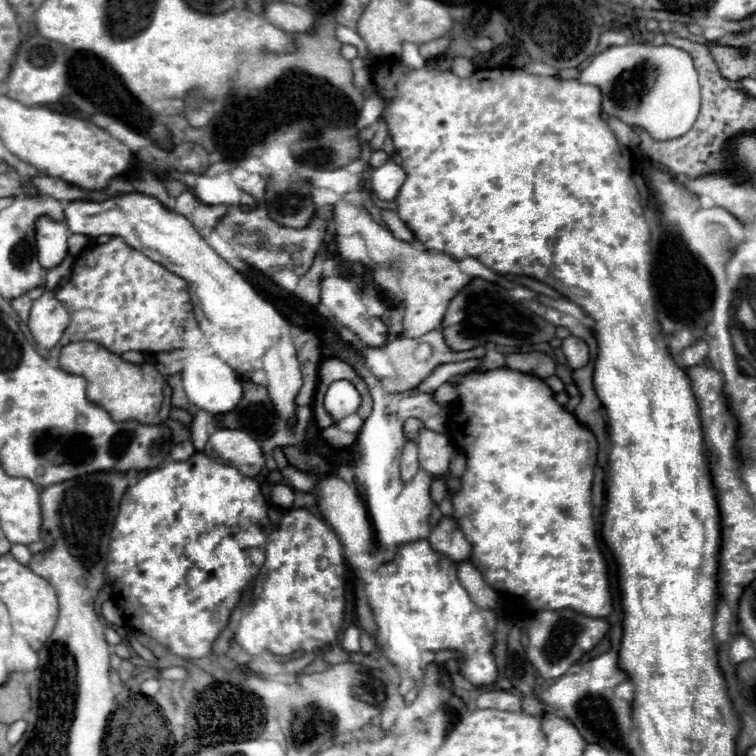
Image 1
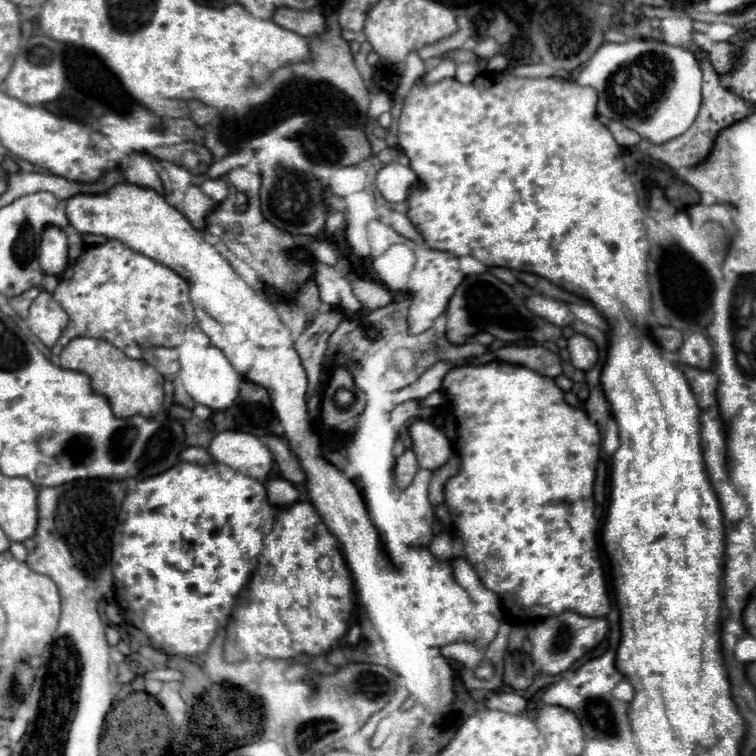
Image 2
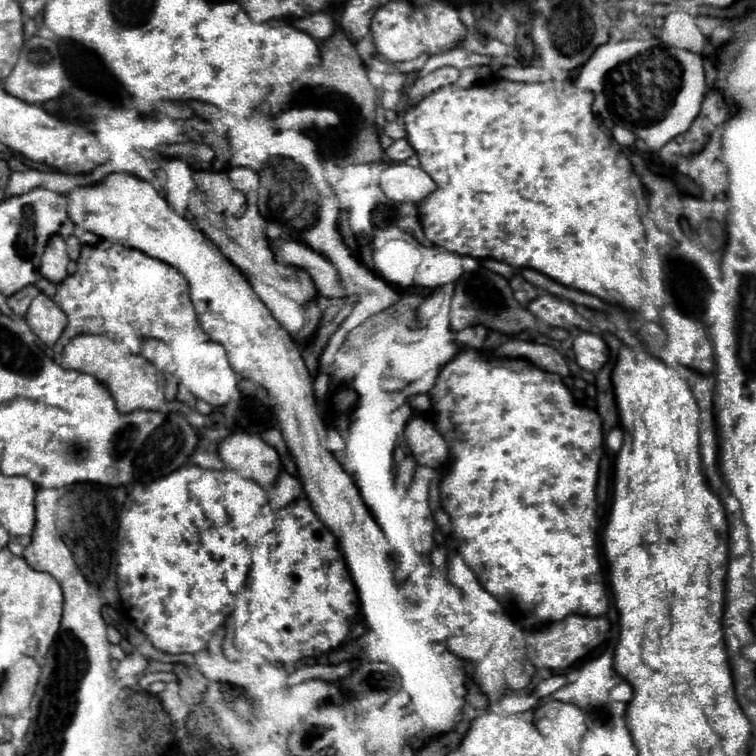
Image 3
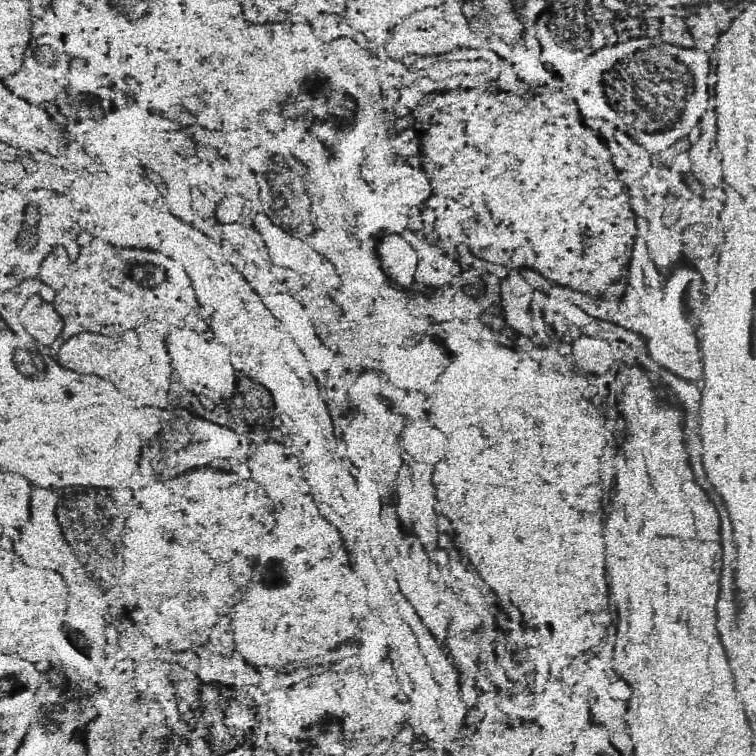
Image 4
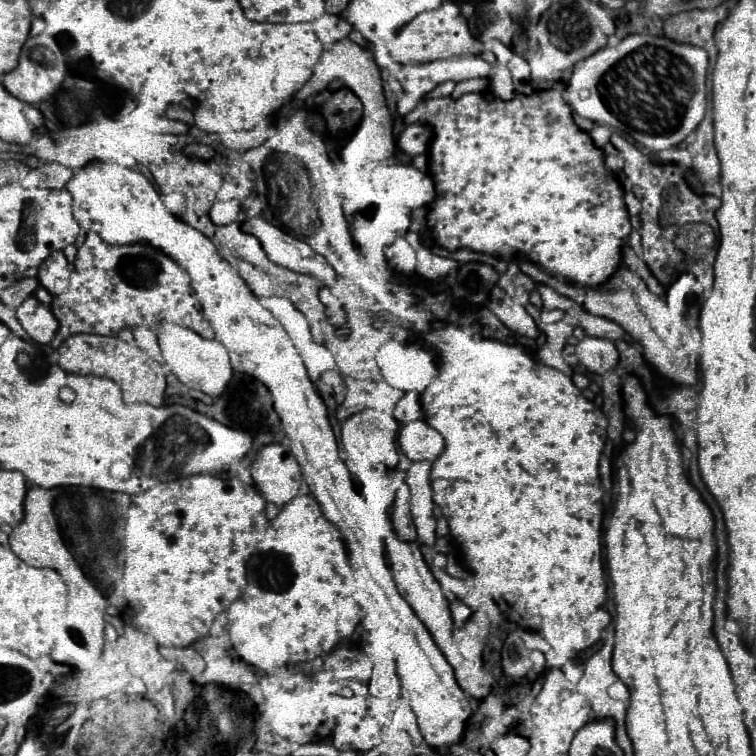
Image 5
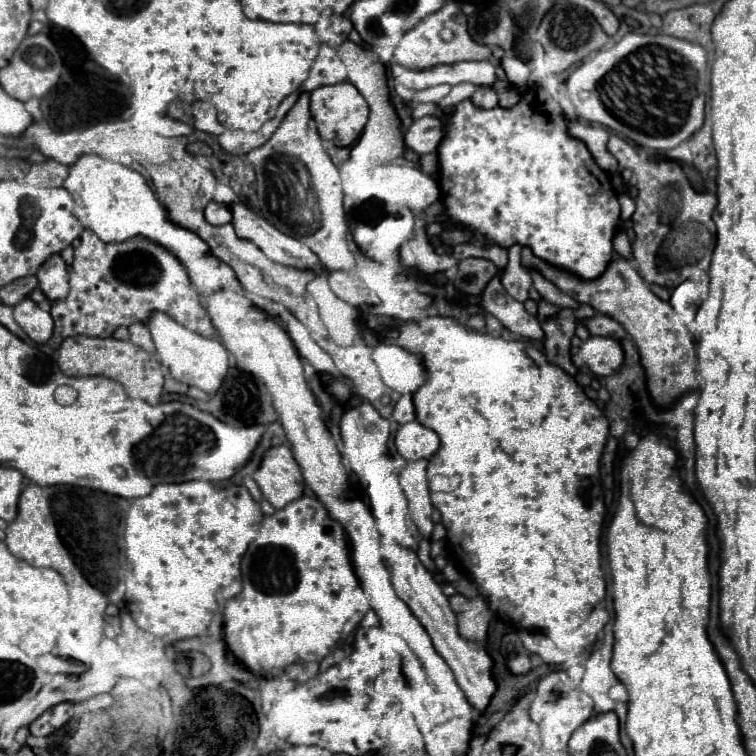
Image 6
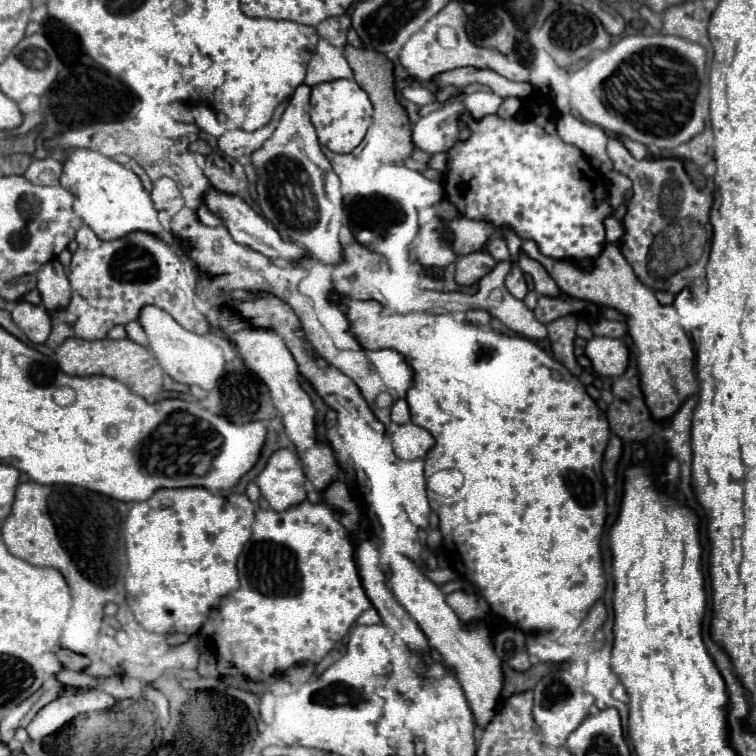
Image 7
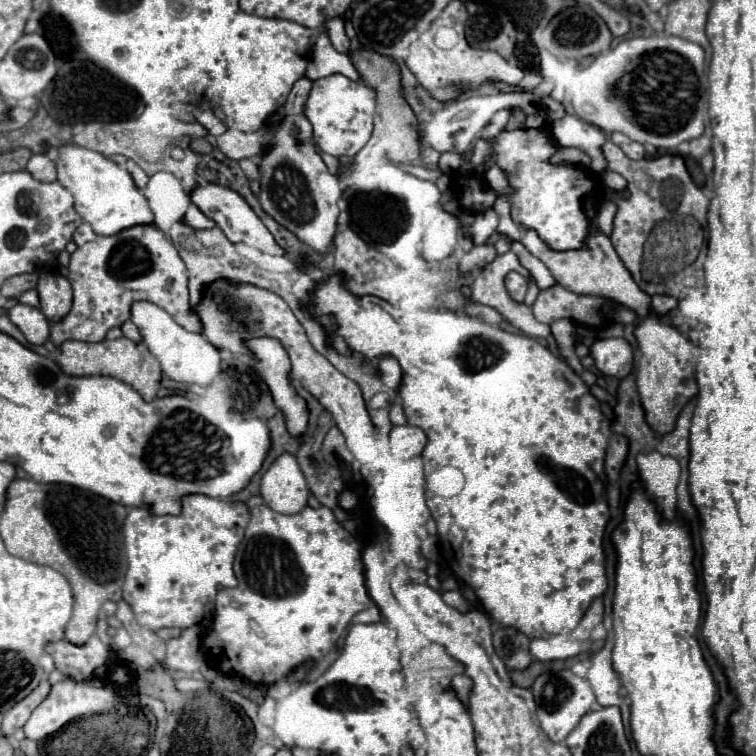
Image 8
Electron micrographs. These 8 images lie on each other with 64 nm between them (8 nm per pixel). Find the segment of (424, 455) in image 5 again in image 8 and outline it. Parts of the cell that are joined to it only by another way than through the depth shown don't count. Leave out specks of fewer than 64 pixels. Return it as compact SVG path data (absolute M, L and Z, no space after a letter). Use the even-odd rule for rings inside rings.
M394 426L390 432L390 450L398 458L412 458L418 456L426 446L426 436L416 426Z

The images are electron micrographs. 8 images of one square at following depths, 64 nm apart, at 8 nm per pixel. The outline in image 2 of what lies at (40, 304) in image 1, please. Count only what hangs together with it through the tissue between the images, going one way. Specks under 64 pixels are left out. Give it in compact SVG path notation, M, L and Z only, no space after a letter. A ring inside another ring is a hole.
M42 290L30 306L26 324L34 336L38 336L48 348L52 348L68 324L68 314L64 312L64 308L60 308L60 304L56 304L52 294Z

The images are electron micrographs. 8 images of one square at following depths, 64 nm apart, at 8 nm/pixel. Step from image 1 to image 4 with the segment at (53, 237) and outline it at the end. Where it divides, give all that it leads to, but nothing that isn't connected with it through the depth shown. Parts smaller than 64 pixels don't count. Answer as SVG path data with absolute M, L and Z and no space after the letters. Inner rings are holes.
M52 248L52 252L48 252L48 256L42 262L40 278L54 290L60 290L68 280L68 264L70 260L66 252L62 248Z

